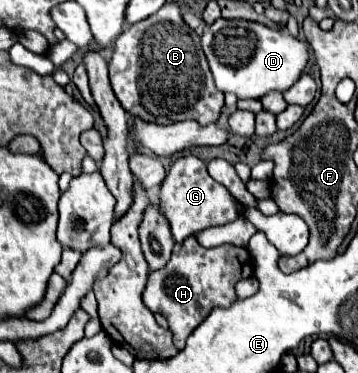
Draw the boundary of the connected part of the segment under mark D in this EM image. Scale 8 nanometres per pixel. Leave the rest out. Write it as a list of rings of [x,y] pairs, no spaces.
[[[218,19],[216,23],[208,25],[202,35],[202,49],[206,53],[206,59],[210,63],[216,87],[222,93],[236,93],[238,99],[260,99],[262,95],[270,91],[286,91],[292,83],[300,79],[300,75],[306,69],[308,63],[308,43],[292,37],[288,31],[270,29],[258,21],[246,21],[246,19]]]

